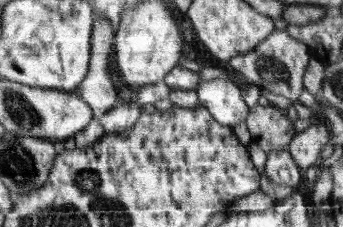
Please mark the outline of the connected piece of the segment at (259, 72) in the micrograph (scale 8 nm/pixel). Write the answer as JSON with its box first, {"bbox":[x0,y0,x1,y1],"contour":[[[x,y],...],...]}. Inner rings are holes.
{"bbox":[228,29,309,101],"contour":[[[276,29],[270,36],[264,38],[255,49],[243,56],[232,58],[228,63],[232,69],[240,73],[240,78],[246,84],[255,85],[259,91],[270,91],[275,95],[294,101],[303,90],[303,75],[309,60],[309,52],[302,42],[288,36],[285,29]]]}

